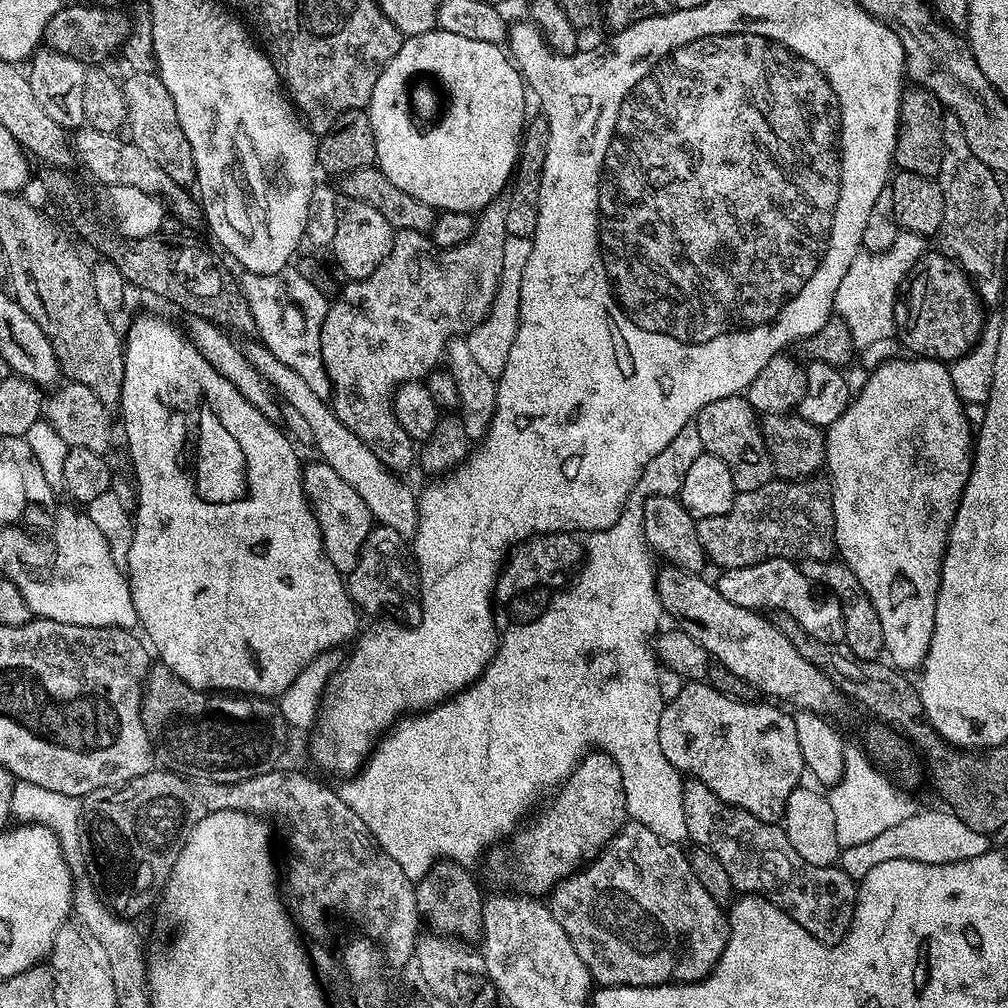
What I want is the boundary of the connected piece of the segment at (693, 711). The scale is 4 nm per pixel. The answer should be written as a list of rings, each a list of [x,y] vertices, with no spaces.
[[[688,682],[683,685],[678,698],[665,703],[660,721],[658,722],[658,746],[662,746],[662,754],[666,754],[666,758],[676,767],[676,771],[681,774],[687,774],[689,777],[700,780],[710,790],[714,790],[714,794],[718,794],[718,798],[722,798],[722,802],[733,804],[736,808],[746,810],[750,814],[754,814],[754,818],[759,820],[779,821],[783,817],[787,806],[787,799],[795,788],[802,784],[802,778],[806,769],[804,759],[802,758],[802,746],[798,746],[798,730],[796,729],[795,719],[791,715],[787,716],[784,712],[779,712],[771,703],[768,704],[752,704],[748,700],[733,700],[732,697],[722,694],[718,690],[714,690],[711,684],[707,682]]]

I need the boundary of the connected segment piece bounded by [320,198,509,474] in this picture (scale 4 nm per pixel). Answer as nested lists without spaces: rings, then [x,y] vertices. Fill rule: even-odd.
[[[497,198],[490,201],[485,208],[480,209],[475,217],[476,225],[470,234],[470,238],[466,242],[462,242],[453,248],[437,248],[430,246],[430,240],[425,233],[415,232],[414,230],[399,229],[393,235],[392,249],[390,254],[386,254],[386,258],[382,262],[382,266],[378,266],[378,270],[374,270],[374,274],[370,274],[370,278],[365,280],[353,280],[345,283],[345,288],[329,303],[328,313],[325,321],[322,322],[321,328],[321,358],[328,371],[328,378],[331,384],[330,405],[339,418],[350,431],[358,436],[378,456],[388,468],[394,473],[404,474],[411,464],[417,459],[418,452],[414,447],[414,441],[409,437],[402,426],[398,424],[398,418],[395,417],[395,411],[392,409],[393,393],[407,381],[423,381],[433,368],[437,367],[445,359],[446,347],[451,338],[459,337],[461,334],[467,333],[484,320],[486,314],[490,310],[490,306],[496,297],[498,290],[498,282],[502,278],[502,258],[504,257],[504,247],[508,241],[509,235],[506,230],[506,206],[507,199]]]

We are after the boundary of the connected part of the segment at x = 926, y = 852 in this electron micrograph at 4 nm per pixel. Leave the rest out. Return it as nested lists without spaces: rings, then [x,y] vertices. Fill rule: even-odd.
[[[930,810],[920,813],[918,816],[909,814],[897,826],[890,826],[889,829],[882,830],[876,838],[859,846],[843,849],[840,854],[841,867],[846,870],[853,870],[852,868],[867,870],[881,862],[892,861],[900,856],[908,861],[926,862],[928,865],[944,865],[980,857],[988,852],[992,841],[987,833],[971,829],[966,822],[962,822],[951,811],[943,811]]]

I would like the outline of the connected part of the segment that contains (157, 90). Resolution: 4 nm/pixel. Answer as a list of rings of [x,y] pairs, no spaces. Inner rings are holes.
[[[132,72],[123,77],[122,87],[128,107],[126,132],[132,143],[168,177],[174,178],[174,182],[191,185],[196,179],[196,164],[192,160],[190,142],[186,142],[186,134],[182,134],[178,110],[174,110],[174,98],[170,98],[170,90],[166,90],[160,75],[156,72]]]

